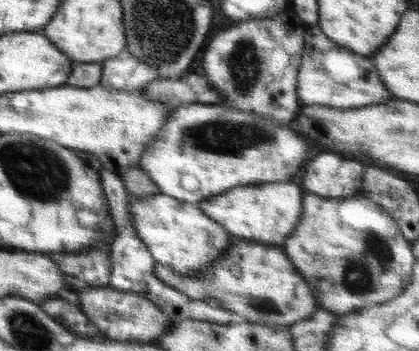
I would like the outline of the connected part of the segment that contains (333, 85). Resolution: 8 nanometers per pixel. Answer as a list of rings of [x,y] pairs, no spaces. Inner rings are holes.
[[[307,26],[304,33],[304,52],[300,60],[300,69],[297,76],[298,98],[303,105],[318,104],[334,108],[350,110],[350,108],[366,108],[370,104],[388,104],[400,99],[388,91],[380,79],[372,58],[364,58],[349,48],[342,47],[330,40],[320,30],[320,26]]]

